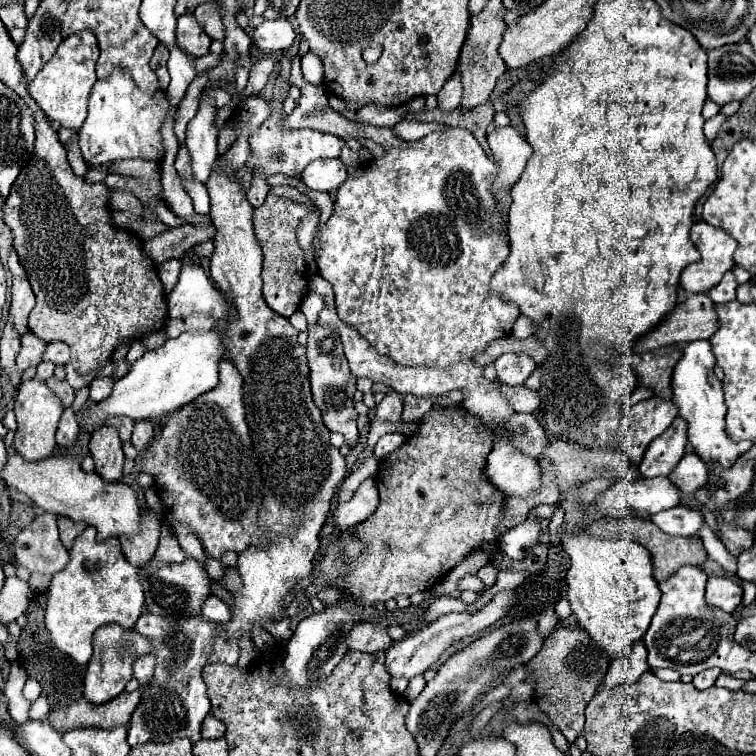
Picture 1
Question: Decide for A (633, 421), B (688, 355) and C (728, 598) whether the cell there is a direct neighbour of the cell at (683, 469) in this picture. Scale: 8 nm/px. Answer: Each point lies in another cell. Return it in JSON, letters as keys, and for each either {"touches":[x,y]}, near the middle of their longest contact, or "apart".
{"A":"apart","B":{"touches":[700,458]},"C":"apart"}

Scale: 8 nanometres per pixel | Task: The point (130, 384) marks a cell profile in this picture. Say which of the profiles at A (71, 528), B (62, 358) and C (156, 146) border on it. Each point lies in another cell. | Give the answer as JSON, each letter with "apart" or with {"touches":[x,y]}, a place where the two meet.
{"A":"apart","B":"apart","C":"apart"}

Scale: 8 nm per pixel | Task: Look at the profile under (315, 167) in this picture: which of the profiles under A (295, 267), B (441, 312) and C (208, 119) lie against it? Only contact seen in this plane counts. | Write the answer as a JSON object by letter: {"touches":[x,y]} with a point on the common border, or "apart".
{"A":"apart","B":{"touches":[342,182]},"C":"apart"}

